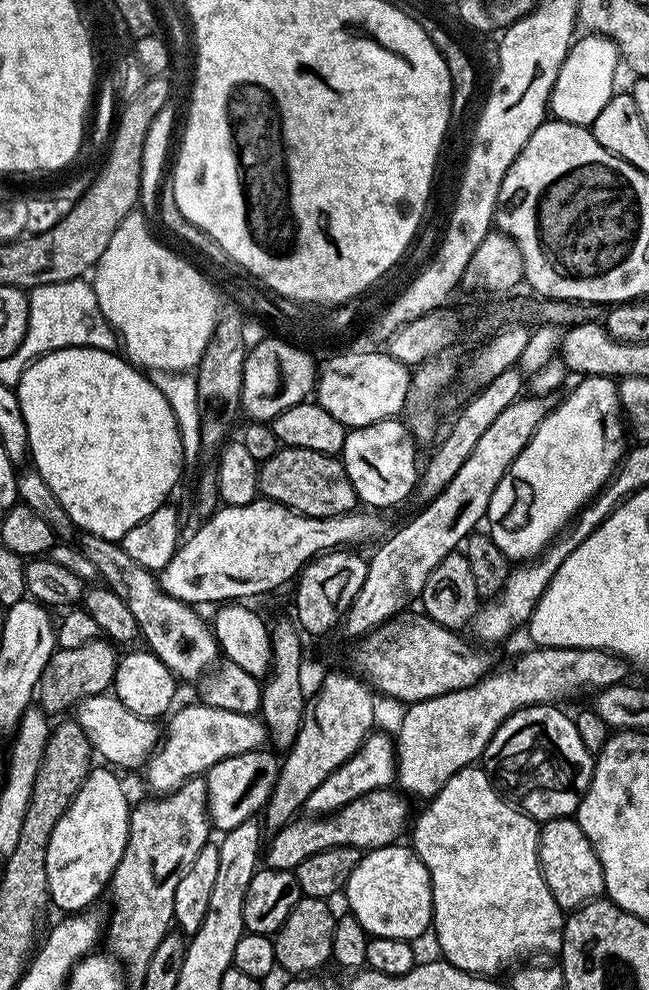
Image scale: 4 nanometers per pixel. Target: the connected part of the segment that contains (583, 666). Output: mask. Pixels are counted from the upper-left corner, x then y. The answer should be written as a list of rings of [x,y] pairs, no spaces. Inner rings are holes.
[[[541,648],[524,652],[509,668],[497,667],[488,673],[483,680],[474,686],[454,690],[450,694],[442,694],[438,698],[423,700],[417,704],[409,704],[403,709],[404,717],[400,720],[400,733],[395,733],[396,746],[396,779],[401,793],[409,797],[424,796],[431,798],[438,794],[438,790],[451,776],[458,774],[458,770],[471,768],[483,757],[490,738],[514,714],[523,708],[535,704],[563,705],[563,700],[576,700],[579,696],[591,697],[601,688],[609,688],[615,684],[623,684],[629,679],[630,665],[623,656],[615,656],[612,652],[594,650],[593,648]]]

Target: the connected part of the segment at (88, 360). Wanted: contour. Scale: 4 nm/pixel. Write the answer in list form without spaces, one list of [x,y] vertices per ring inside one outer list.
[[[90,347],[63,348],[48,352],[29,364],[15,389],[22,402],[22,418],[26,418],[31,467],[45,479],[55,498],[61,503],[63,510],[66,510],[66,514],[70,516],[81,533],[118,542],[126,534],[126,530],[138,526],[138,522],[142,522],[142,518],[150,518],[150,514],[154,514],[154,510],[169,503],[168,495],[175,490],[176,483],[180,480],[180,471],[185,471],[186,465],[178,422],[174,418],[174,410],[170,410],[170,402],[166,402],[166,398],[162,398],[162,390],[158,390],[156,383],[141,369],[137,368],[135,364],[128,363],[123,355],[115,356],[116,354],[115,351],[106,348]]]

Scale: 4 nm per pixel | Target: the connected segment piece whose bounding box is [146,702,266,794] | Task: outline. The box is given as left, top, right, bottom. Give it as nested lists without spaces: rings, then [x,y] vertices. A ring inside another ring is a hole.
[[[203,702],[195,703],[185,708],[177,707],[167,717],[168,729],[163,729],[156,751],[148,757],[146,773],[153,793],[178,790],[189,778],[207,773],[208,769],[226,758],[265,747],[266,729],[255,715],[234,714],[234,710],[222,710]]]

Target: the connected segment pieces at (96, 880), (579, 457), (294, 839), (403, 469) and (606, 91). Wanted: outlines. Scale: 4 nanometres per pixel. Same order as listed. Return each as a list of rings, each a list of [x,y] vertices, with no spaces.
[[[96,766],[89,772],[86,782],[78,790],[74,802],[58,818],[58,826],[54,826],[54,834],[50,834],[50,846],[46,846],[46,882],[48,883],[48,898],[53,905],[61,908],[64,914],[79,914],[91,909],[92,904],[100,895],[105,895],[106,889],[112,883],[112,875],[122,862],[122,850],[126,850],[128,837],[128,814],[130,803],[124,788],[120,785],[117,773],[108,766]]]
[[[586,376],[579,383],[565,400],[557,403],[538,430],[534,430],[522,454],[514,458],[510,470],[498,482],[494,498],[490,498],[486,532],[512,562],[527,562],[539,556],[576,519],[577,512],[604,489],[624,458],[626,424],[620,411],[617,381],[610,376]]]
[[[387,788],[378,791],[372,791],[362,798],[355,799],[354,802],[348,803],[336,813],[328,813],[323,817],[300,816],[289,823],[286,827],[280,828],[279,831],[273,833],[269,846],[264,850],[265,865],[272,869],[286,869],[295,871],[301,862],[305,861],[311,854],[318,854],[319,851],[333,849],[334,846],[350,845],[353,848],[361,850],[371,850],[381,848],[384,845],[397,843],[402,837],[401,834],[407,831],[410,816],[408,820],[408,812],[410,810],[407,797],[398,793],[395,789]]]
[[[393,418],[374,422],[365,428],[353,428],[345,435],[344,450],[342,459],[346,474],[350,474],[350,482],[356,491],[356,499],[361,505],[372,510],[383,510],[382,508],[392,508],[395,504],[400,504],[408,495],[413,495],[418,484],[418,464],[416,468],[416,447],[418,441],[413,436],[403,419]]]
[[[596,33],[581,35],[568,49],[567,58],[559,68],[549,100],[551,115],[571,124],[591,127],[609,98],[615,95],[617,66],[620,66],[619,52],[612,40]]]

